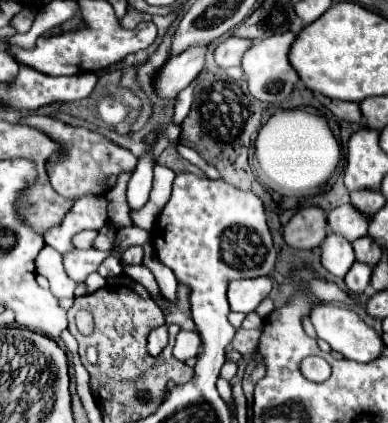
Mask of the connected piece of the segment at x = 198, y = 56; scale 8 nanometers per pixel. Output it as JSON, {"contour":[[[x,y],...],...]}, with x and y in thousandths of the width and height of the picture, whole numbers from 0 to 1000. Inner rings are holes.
{"contour":[[[544,102],[534,106],[497,106],[492,116],[441,135],[420,168],[399,187],[399,210],[425,234],[451,234],[466,210],[477,210],[503,177],[528,154],[528,125]]]}

